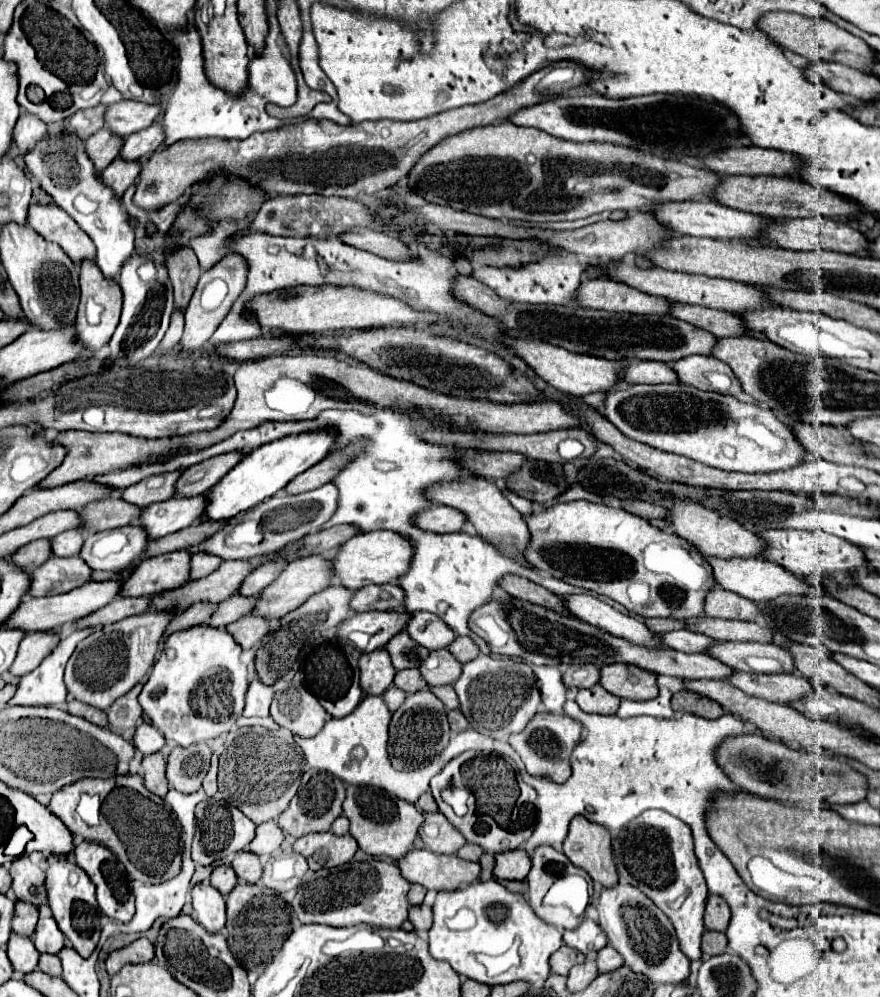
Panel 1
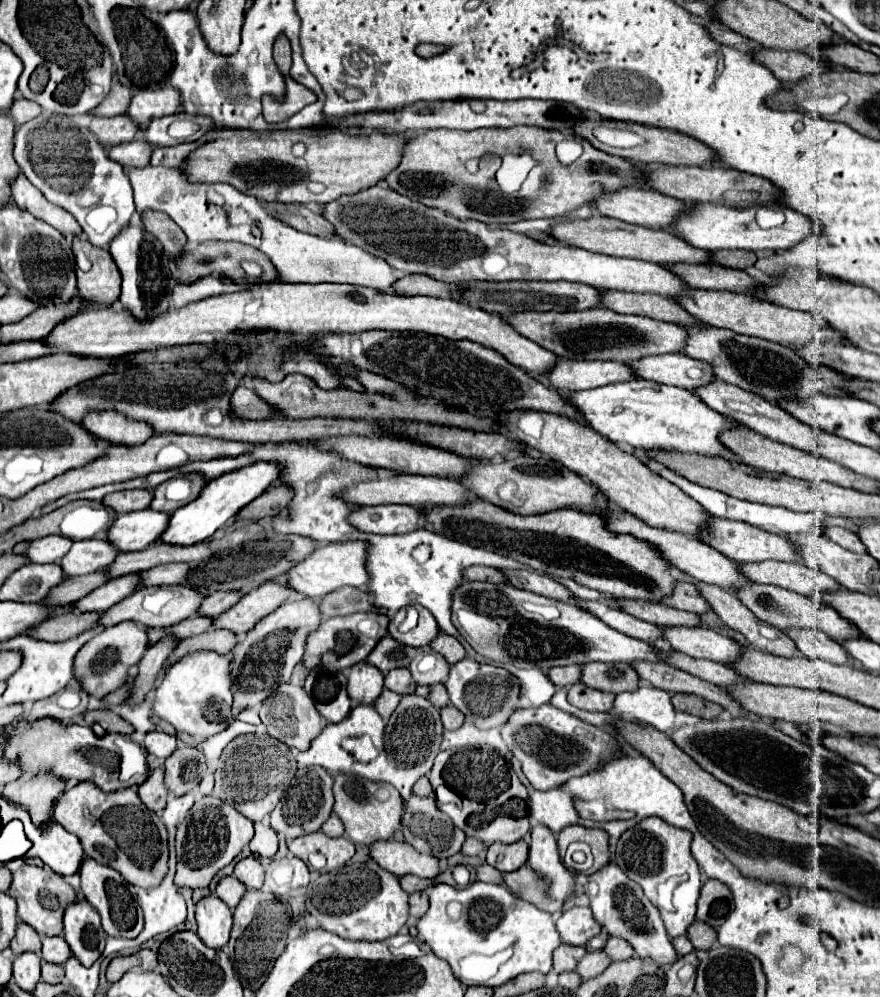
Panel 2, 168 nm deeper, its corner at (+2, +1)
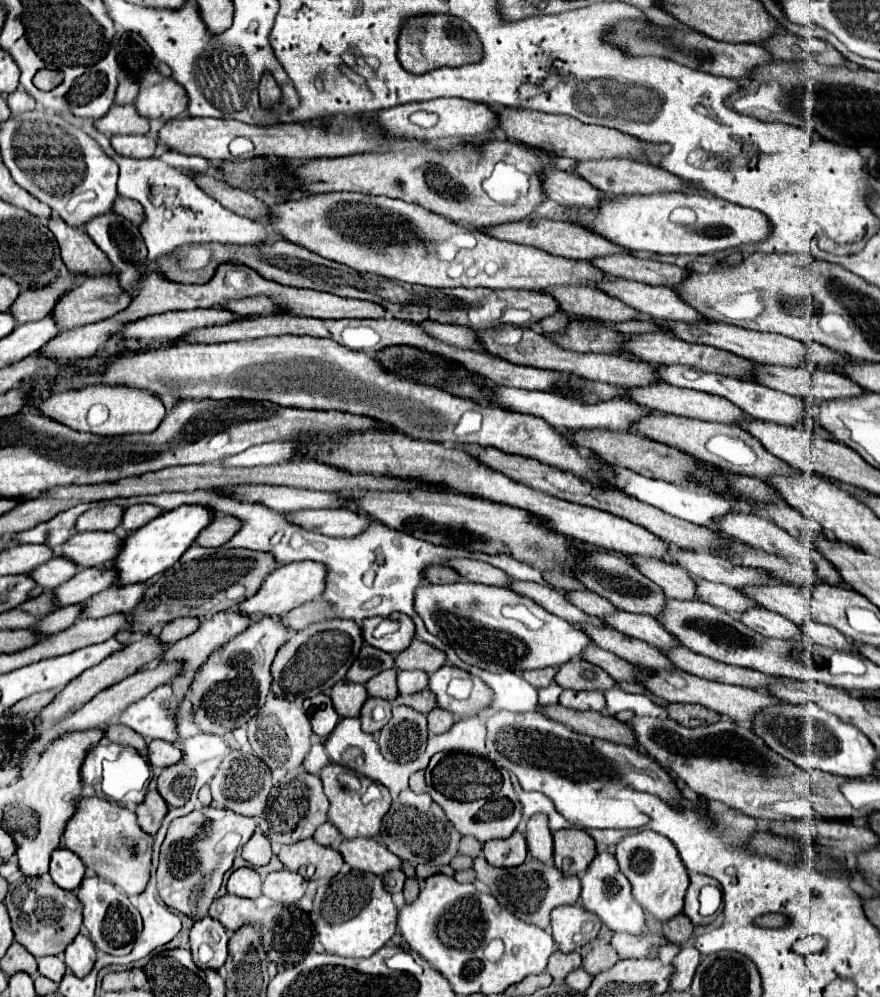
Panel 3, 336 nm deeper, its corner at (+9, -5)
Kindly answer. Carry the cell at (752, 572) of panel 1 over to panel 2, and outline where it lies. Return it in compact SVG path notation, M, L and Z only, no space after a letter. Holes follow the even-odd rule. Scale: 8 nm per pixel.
M602 512L602 516L608 520L608 528L612 528L616 532L628 532L628 534L640 536L640 538L656 544L660 548L660 552L664 552L664 556L668 556L668 560L672 560L672 564L676 564L676 568L680 568L682 572L694 576L700 582L714 584L714 586L720 586L720 588L732 588L732 590L740 590L740 588L748 586L748 578L740 572L738 562L730 560L728 556L714 550L706 542L700 542L698 538L684 536L684 534L678 534L678 532L674 534L674 532L662 530L662 528L652 528L652 526L644 524L640 518L630 516L630 514L626 514L624 518L618 518L614 512Z

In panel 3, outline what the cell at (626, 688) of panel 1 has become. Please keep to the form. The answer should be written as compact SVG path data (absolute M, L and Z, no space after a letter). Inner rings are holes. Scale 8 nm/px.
M573 658L569 662L565 662L557 674L555 674L555 682L561 686L561 688L569 688L569 686L579 686L575 690L609 690L615 686L615 680L599 666L595 664L589 664L581 658Z

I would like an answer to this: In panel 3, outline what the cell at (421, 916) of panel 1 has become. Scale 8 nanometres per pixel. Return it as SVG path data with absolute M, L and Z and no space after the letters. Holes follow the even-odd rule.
M407 878L403 894L405 894L405 902L413 902L413 898L417 898L417 894L419 894L419 880L417 878Z

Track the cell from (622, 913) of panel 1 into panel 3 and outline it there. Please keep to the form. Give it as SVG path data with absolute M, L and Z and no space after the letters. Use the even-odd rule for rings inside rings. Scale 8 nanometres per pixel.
M597 852L593 862L589 864L587 872L581 876L581 902L583 906L597 914L605 926L609 926L615 932L629 932L629 934L641 934L645 932L645 916L643 908L631 894L629 880L621 874L617 860L611 852Z

